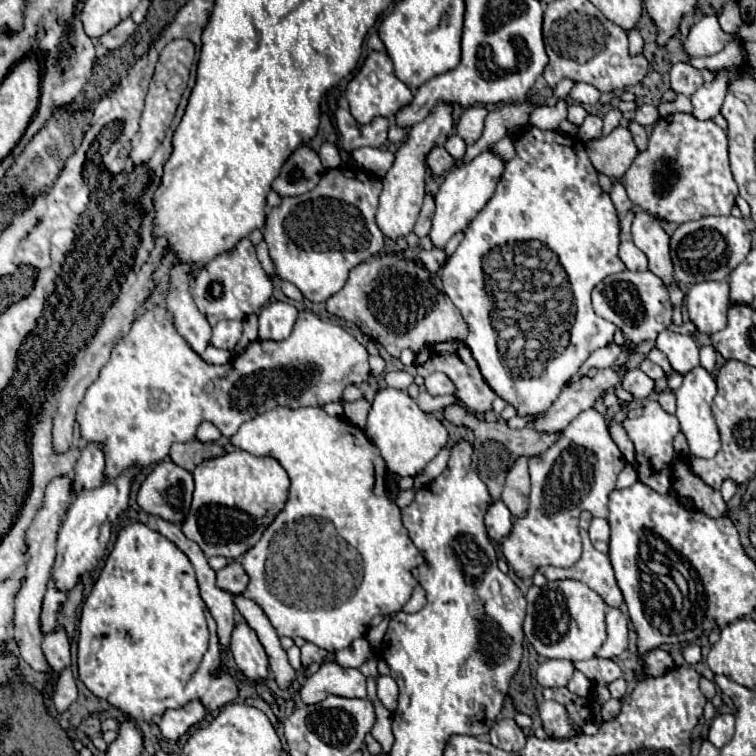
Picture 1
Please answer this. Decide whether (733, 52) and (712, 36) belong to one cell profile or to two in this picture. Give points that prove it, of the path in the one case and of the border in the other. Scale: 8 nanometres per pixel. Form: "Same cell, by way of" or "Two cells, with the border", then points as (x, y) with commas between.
Two cells, with the border (691, 57), (711, 57), (712, 55), (721, 52), (730, 42), (730, 39), (732, 39), (733, 36)

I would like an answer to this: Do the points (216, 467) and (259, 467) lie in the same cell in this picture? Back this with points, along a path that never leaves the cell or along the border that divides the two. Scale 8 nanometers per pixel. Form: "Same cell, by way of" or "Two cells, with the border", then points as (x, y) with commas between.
Same cell, by way of (243, 456)

